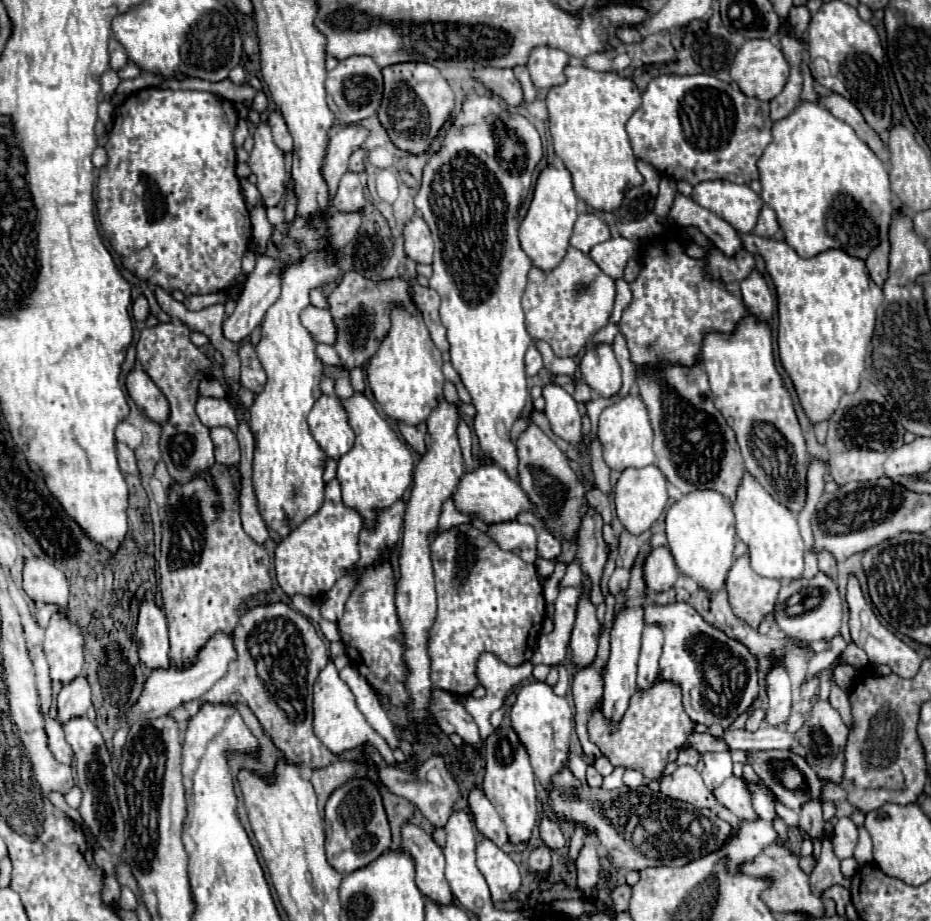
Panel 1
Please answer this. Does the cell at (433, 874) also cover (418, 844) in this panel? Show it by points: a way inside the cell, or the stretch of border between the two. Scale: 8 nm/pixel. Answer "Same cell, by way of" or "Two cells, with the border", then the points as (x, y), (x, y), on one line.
Same cell, by way of (430, 857)

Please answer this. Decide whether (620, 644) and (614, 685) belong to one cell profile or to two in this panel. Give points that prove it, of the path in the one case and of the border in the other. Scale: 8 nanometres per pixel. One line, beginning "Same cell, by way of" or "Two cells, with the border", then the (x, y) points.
Same cell, by way of (613, 664)

